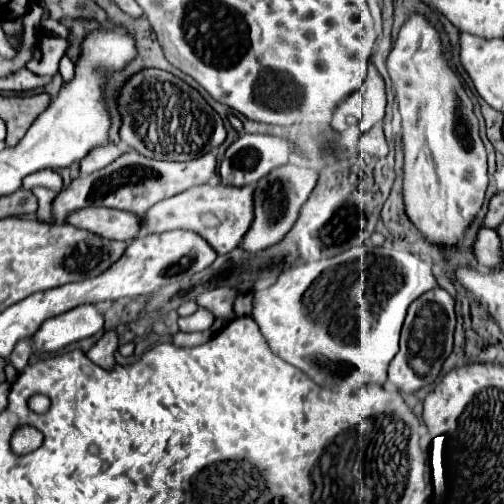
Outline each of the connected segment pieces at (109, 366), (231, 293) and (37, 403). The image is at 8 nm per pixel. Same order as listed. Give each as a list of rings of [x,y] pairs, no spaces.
[[[105,332],[103,338],[87,352],[87,358],[91,362],[95,362],[97,366],[105,368],[105,370],[113,370],[115,366],[115,350],[117,350],[117,336],[115,332]]]
[[[213,290],[213,292],[203,292],[197,298],[197,304],[205,306],[207,310],[211,310],[215,314],[215,318],[219,320],[233,320],[235,318],[235,298],[239,296],[239,292],[235,290]]]
[[[33,394],[33,396],[27,400],[27,406],[29,406],[29,410],[33,410],[33,412],[37,412],[37,414],[43,414],[43,412],[49,410],[51,400],[49,400],[47,396],[43,396],[43,394]]]

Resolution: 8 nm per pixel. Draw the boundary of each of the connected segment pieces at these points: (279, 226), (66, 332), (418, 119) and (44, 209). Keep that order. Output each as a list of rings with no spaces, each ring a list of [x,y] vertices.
[[[281,166],[273,170],[267,178],[257,182],[257,200],[255,200],[255,220],[253,228],[247,232],[245,242],[241,244],[249,252],[257,252],[261,248],[269,248],[269,244],[277,244],[289,232],[291,224],[299,216],[299,208],[307,202],[309,194],[313,192],[317,184],[317,172],[311,168],[299,168],[299,166]]]
[[[93,304],[79,306],[61,316],[45,320],[45,324],[33,334],[33,352],[51,354],[65,346],[89,338],[103,328],[103,316]]]
[[[411,16],[395,40],[387,68],[395,74],[395,96],[405,144],[405,212],[429,242],[457,244],[483,204],[487,154],[463,80],[447,68],[441,54],[435,28],[423,16]]]
[[[35,188],[33,194],[39,198],[37,216],[49,216],[49,204],[53,202],[53,198],[55,198],[57,194],[55,194],[55,192],[49,192],[47,188]]]

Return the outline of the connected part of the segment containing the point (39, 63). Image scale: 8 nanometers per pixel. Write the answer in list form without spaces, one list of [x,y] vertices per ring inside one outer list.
[[[41,34],[41,40],[37,42],[37,48],[33,48],[33,58],[27,62],[27,70],[39,76],[53,76],[59,68],[59,60],[67,50],[67,39],[51,37]]]

